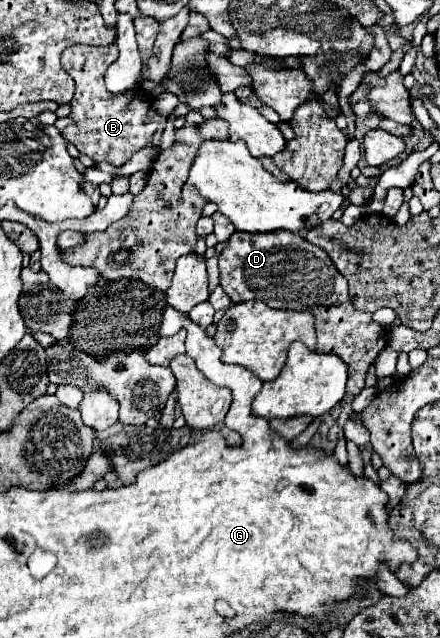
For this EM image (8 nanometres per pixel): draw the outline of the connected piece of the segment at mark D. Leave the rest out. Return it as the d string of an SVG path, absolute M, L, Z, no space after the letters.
M235 231L229 239L229 245L219 255L219 271L221 271L221 287L231 297L233 303L259 299L275 309L293 309L307 311L315 317L315 335L317 335L317 353L335 353L349 367L347 393L357 395L365 385L367 369L373 365L375 357L387 347L387 329L371 319L371 313L357 311L347 295L347 279L337 271L329 255L317 245L307 243L303 237L287 231L275 233L243 233Z

